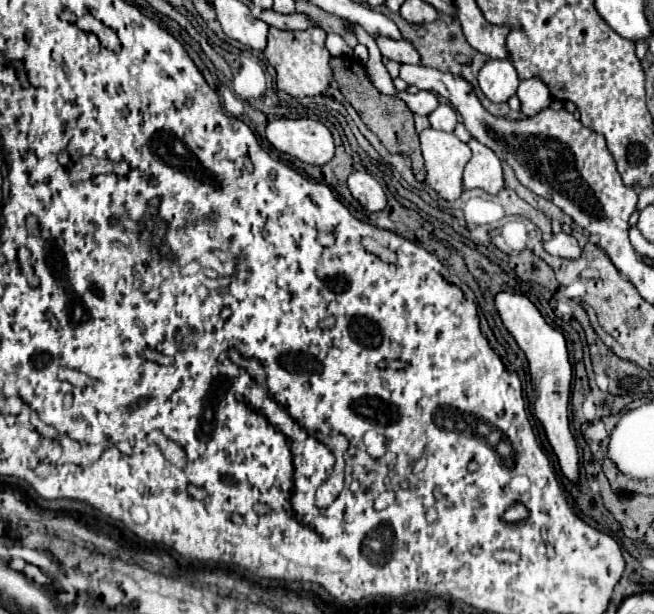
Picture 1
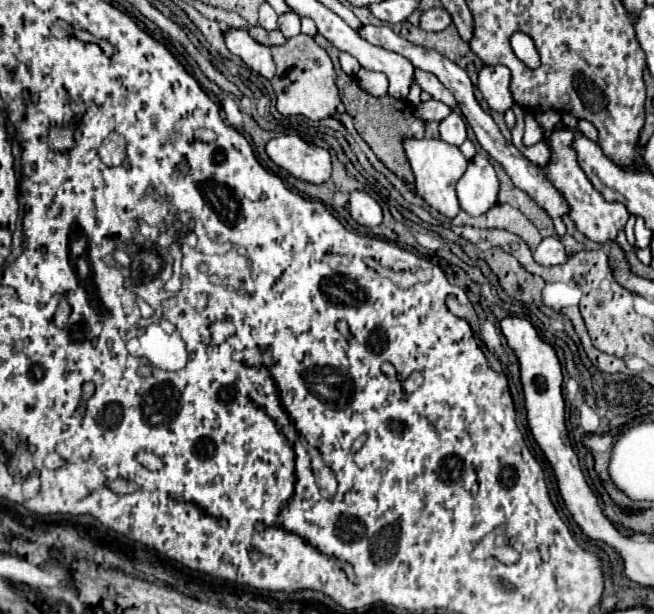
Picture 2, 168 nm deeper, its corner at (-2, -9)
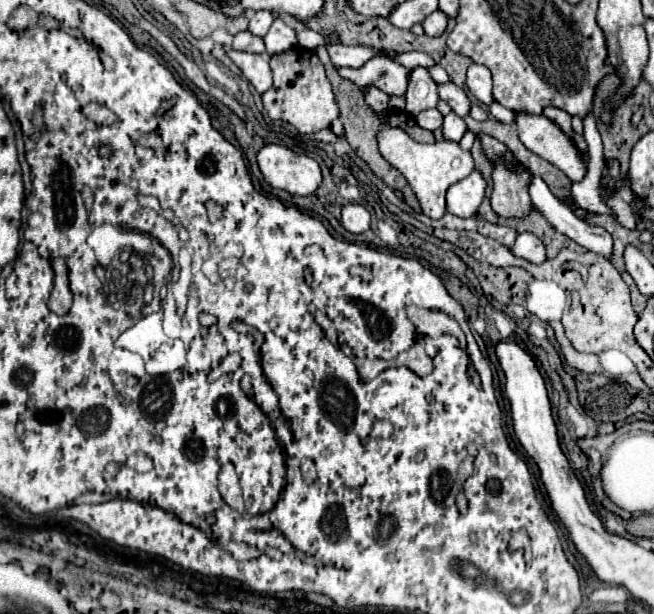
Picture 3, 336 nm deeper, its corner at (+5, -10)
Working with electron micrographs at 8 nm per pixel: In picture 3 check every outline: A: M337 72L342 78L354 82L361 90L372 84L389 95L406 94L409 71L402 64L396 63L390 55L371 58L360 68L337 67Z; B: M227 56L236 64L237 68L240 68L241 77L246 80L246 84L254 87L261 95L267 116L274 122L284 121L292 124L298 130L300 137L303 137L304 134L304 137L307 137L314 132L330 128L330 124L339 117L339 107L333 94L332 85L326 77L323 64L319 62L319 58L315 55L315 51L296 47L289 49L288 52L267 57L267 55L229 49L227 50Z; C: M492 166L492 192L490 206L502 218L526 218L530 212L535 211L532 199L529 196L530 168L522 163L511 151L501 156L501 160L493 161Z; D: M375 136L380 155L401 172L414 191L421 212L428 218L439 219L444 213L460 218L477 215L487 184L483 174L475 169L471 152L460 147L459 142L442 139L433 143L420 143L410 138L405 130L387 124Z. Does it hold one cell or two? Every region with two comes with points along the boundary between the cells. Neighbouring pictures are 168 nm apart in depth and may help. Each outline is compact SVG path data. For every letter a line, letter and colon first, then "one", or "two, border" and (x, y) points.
A: one
B: two, border (269, 57), (268, 65), (272, 74), (272, 83), (269, 88), (260, 94)
C: one
D: two, border (474, 168), (445, 192), (444, 205), (446, 212)

